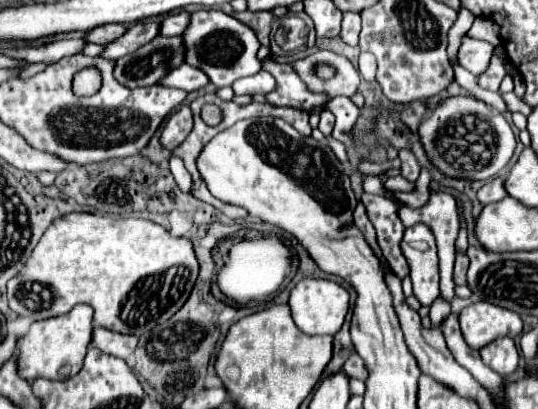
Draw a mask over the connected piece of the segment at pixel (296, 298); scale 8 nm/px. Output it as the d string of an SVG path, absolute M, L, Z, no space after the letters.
M303 278L289 294L289 308L293 314L293 320L299 330L303 330L309 336L333 336L339 332L345 312L349 310L349 294L337 286L331 280L313 280L313 278Z

